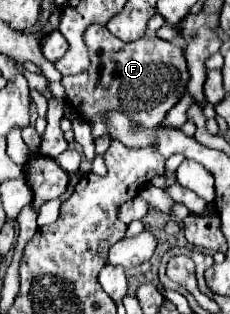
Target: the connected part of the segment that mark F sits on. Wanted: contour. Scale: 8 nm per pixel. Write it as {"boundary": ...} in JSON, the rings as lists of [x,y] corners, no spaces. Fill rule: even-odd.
{"boundary":[[[90,25],[84,31],[84,43],[88,47],[90,67],[84,73],[78,73],[78,75],[72,75],[72,77],[62,77],[62,85],[64,85],[64,91],[66,91],[66,105],[76,109],[76,115],[90,125],[92,137],[94,139],[104,135],[110,137],[105,124],[105,117],[106,113],[112,111],[112,109],[124,113],[130,121],[134,121],[142,129],[158,127],[162,123],[162,117],[166,117],[166,113],[180,99],[180,95],[186,89],[186,83],[190,79],[186,59],[184,59],[184,51],[180,47],[168,43],[168,41],[158,39],[156,35],[146,35],[138,41],[132,41],[132,43],[118,41],[118,37],[114,37],[102,25]]]}

